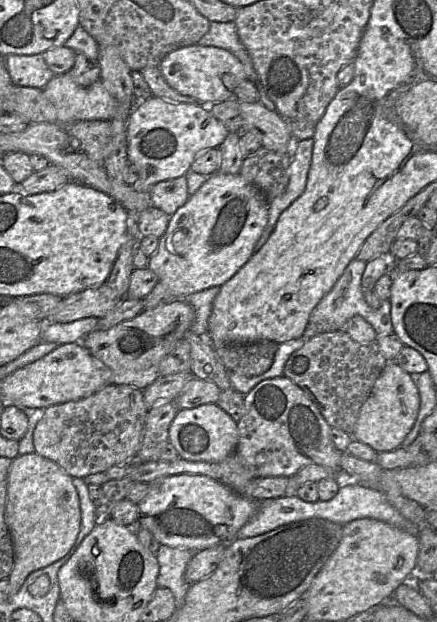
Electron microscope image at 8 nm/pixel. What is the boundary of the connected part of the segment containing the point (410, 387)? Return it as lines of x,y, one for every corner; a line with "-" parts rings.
389,361
360,409
352,438
370,446
377,453
393,451
401,446
411,431
419,406
420,395
414,376
395,361

